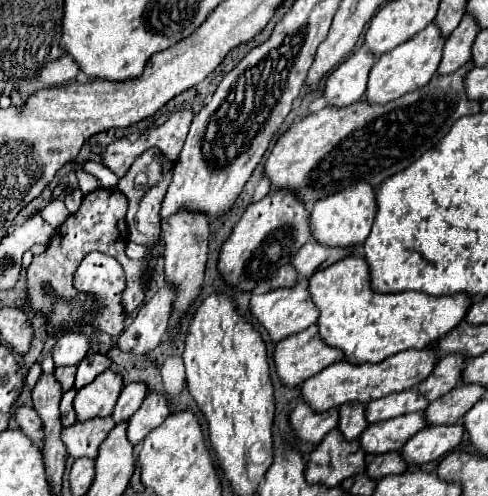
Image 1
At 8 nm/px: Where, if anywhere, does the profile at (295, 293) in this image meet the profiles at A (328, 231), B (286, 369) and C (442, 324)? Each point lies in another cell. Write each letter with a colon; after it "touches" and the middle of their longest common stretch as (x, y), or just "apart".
A: apart
B: touches (295, 333)
C: touches (311, 301)

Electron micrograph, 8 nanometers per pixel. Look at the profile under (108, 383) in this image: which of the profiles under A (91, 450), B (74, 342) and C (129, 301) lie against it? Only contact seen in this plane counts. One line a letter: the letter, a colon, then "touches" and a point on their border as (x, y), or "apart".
A: touches (93, 418)
B: apart
C: apart

